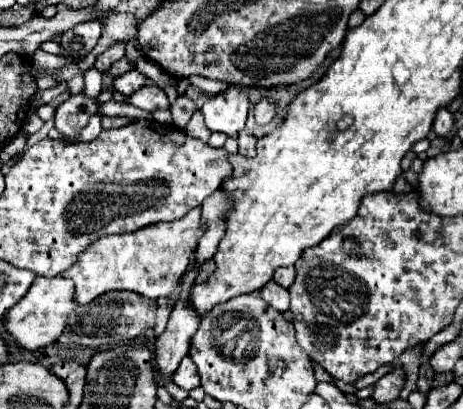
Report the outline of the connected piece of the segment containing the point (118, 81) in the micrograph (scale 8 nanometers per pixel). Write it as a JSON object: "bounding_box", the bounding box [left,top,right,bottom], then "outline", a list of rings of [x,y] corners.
{"bounding_box":[114,69,148,97],"outline":[[[130,69],[122,77],[114,79],[114,89],[120,91],[124,97],[128,97],[134,91],[138,91],[140,87],[144,87],[146,83],[148,83],[148,77],[144,73],[140,73],[138,69]]]}

